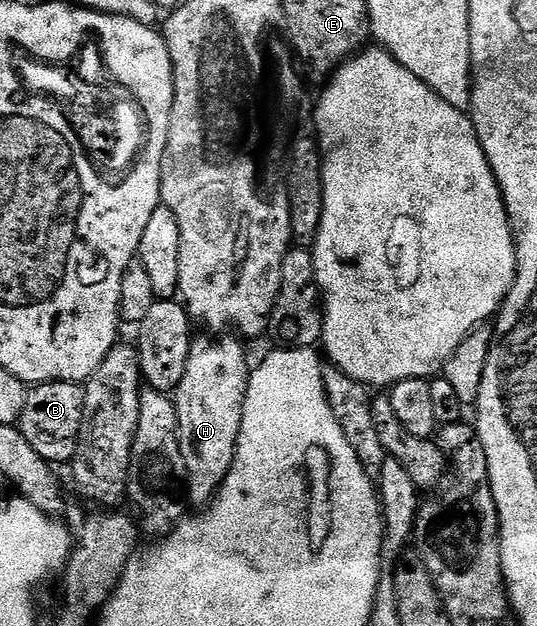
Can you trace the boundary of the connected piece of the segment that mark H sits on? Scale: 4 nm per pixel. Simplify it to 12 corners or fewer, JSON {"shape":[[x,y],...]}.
{"shape":[[193,339],[174,393],[189,501],[232,469],[250,363]]}

